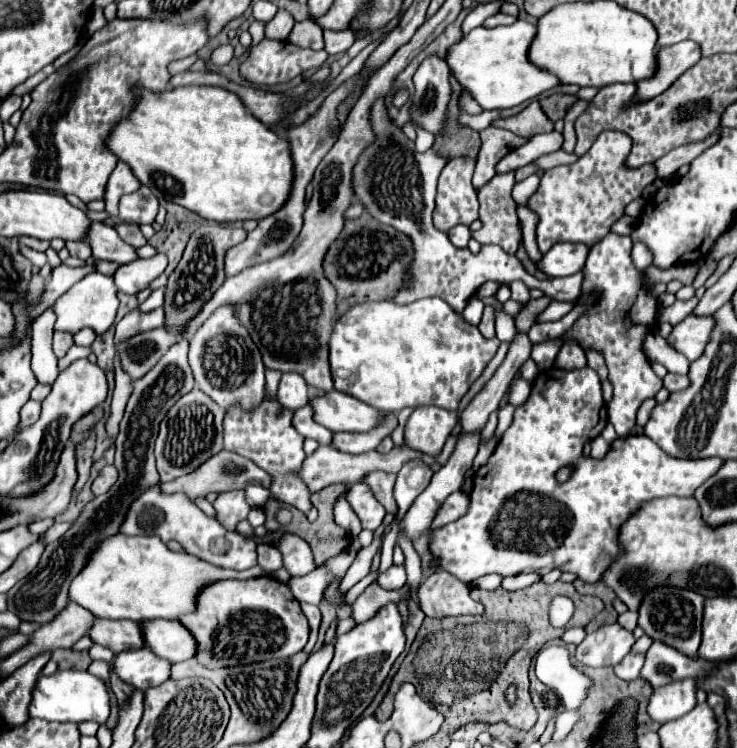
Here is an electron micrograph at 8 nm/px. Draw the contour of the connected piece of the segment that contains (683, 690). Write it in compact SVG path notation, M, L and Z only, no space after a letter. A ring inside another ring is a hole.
M681 679L675 683L655 687L647 703L647 713L653 721L665 723L667 719L677 719L679 715L691 711L695 703L695 681Z

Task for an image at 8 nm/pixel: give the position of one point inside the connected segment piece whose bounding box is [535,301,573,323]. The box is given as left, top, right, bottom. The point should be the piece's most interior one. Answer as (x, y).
(556, 310)

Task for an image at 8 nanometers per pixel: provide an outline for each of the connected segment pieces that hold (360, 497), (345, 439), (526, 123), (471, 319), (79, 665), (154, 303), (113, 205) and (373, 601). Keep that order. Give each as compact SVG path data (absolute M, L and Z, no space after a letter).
M355 483L351 485L351 491L347 495L353 511L357 513L357 517L361 519L363 529L371 529L375 531L385 517L385 509L381 507L381 503L375 501L375 497L371 495L371 489L365 483Z
M381 413L379 423L383 423L383 425L379 425L367 433L335 433L331 445L339 447L339 451L347 451L347 453L365 453L369 449L375 449L397 427L397 413Z
M531 101L521 113L507 117L507 119L499 119L493 125L513 131L515 135L521 135L521 137L531 137L537 133L553 131L553 121L543 113L543 109L537 101Z
M475 297L475 299L471 299L471 303L465 307L463 319L465 319L467 323L471 323L471 325L479 325L481 315L483 315L483 303Z
M59 648L52 652L52 659L59 663L59 669L77 669L86 671L92 663L88 651Z
M157 289L157 291L153 291L151 293L151 297L145 301L145 303L141 303L139 305L139 311L141 313L149 313L149 311L153 311L153 309L157 309L157 307L161 307L163 305L163 289Z
M119 161L117 167L115 167L115 171L109 177L105 199L103 199L105 201L105 211L109 213L109 217L115 217L119 213L119 199L125 193L137 191L139 187L141 187L139 179L135 179L135 175L131 173L131 169Z
M375 581L365 587L365 591L355 599L355 603L351 605L353 607L353 613L351 613L351 619L355 623L363 623L367 619L371 619L383 605L387 605L389 601L399 601L401 599L401 591L383 591Z

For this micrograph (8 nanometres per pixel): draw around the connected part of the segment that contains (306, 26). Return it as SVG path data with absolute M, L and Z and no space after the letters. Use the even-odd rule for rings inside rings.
M301 21L295 23L293 31L289 33L289 43L305 47L305 49L323 49L323 29L317 27L313 21Z

